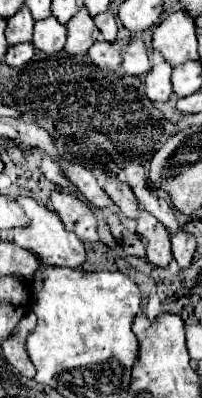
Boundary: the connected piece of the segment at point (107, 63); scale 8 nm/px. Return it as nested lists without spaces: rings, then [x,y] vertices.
[[[97,41],[93,43],[93,47],[89,47],[89,59],[93,65],[97,67],[107,67],[107,69],[115,69],[121,65],[121,53],[113,47],[113,43],[103,43]]]

